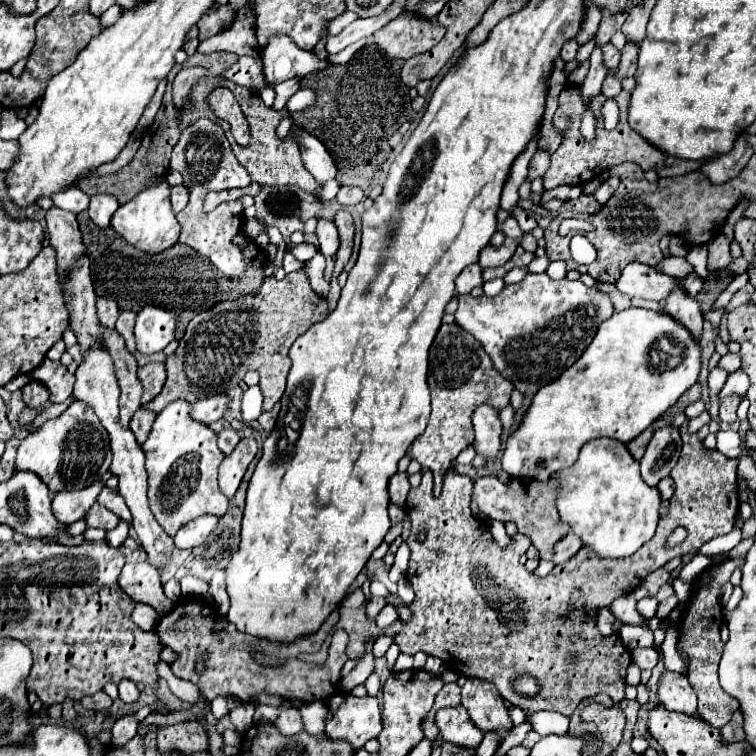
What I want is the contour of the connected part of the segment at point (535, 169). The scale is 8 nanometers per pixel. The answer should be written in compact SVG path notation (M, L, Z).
M538 150L530 162L530 168L528 168L528 180L534 180L534 178L542 178L544 172L548 170L550 166L550 154L546 150Z

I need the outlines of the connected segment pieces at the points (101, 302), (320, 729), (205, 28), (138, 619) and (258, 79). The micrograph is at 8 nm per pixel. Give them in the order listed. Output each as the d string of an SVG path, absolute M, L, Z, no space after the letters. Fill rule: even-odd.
M98 298L96 308L98 308L98 322L102 326L106 326L106 328L114 328L118 312L120 312L118 304L112 302L112 300L108 300L108 298Z
M306 702L300 706L302 722L308 734L324 738L324 722L328 715L328 707L322 702Z
M230 4L214 6L212 10L208 10L208 14L204 14L204 18L200 18L200 24L196 24L200 30L198 40L202 42L202 40L226 30L228 26L232 26L234 18L236 18L236 12L230 8Z
M136 604L132 618L138 626L142 626L142 630L152 630L158 622L158 614L150 606L144 606L144 604Z
M242 56L232 68L228 68L222 78L234 82L234 84L240 84L240 86L246 86L254 92L266 88L266 82L264 82L264 74L262 74L262 62L260 58L252 58L252 56Z

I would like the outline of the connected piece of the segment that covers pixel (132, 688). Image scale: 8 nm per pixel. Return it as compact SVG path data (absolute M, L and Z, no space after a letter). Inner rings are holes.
M122 680L122 682L118 684L118 690L120 690L120 700L122 700L122 702L126 702L126 704L136 702L136 700L138 700L138 696L140 696L138 686L136 686L134 682L130 682L130 680Z

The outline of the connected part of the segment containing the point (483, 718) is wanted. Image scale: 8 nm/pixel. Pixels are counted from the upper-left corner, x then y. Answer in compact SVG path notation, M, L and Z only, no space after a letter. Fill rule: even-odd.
M466 680L462 686L462 706L482 732L496 732L500 742L504 742L506 734L512 730L508 708L496 686L488 680Z

